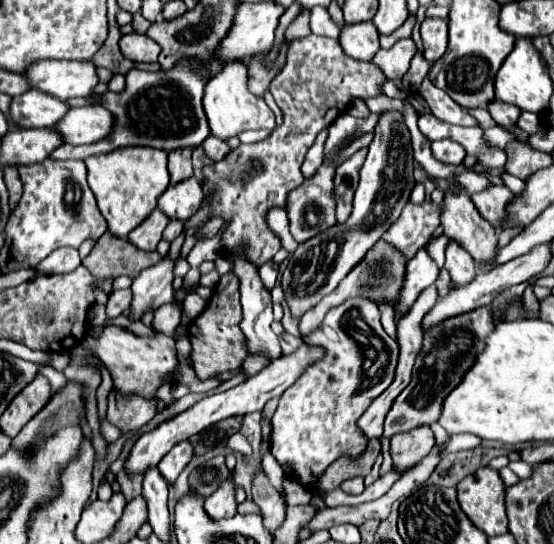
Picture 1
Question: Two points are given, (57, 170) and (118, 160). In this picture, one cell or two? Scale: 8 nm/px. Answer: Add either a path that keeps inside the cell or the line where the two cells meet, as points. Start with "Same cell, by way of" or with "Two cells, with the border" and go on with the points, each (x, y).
Two cells, with the border (84, 161), (87, 168), (87, 183), (90, 185), (90, 188), (94, 193), (100, 214), (102, 214), (102, 216), (106, 219), (107, 231)

